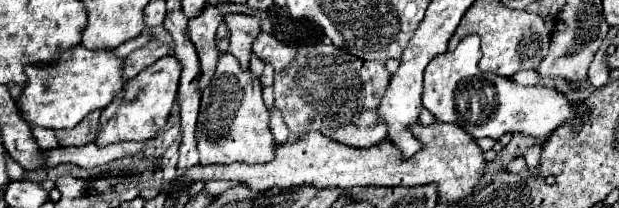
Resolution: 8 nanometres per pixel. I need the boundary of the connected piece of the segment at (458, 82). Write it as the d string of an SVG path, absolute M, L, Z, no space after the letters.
M470 34L460 40L454 52L444 52L430 60L424 70L424 108L430 110L436 120L452 122L460 126L472 138L500 140L504 134L532 136L536 140L548 138L556 128L570 124L572 130L580 130L590 116L590 110L580 114L582 102L570 102L568 96L554 86L520 86L512 78L478 70L480 36Z

